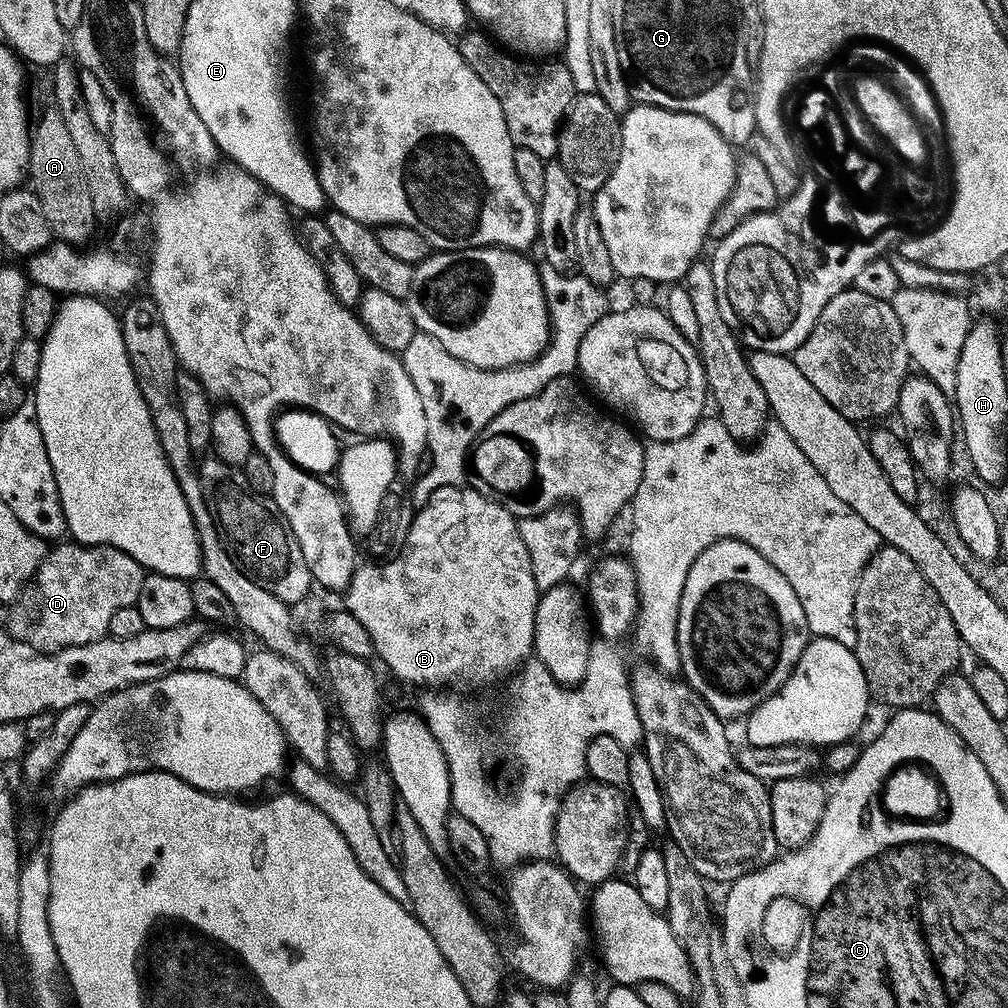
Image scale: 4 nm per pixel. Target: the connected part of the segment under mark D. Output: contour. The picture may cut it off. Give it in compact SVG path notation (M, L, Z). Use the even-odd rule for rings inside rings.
M72 540L57 543L45 553L34 579L25 584L12 604L8 612L6 631L16 640L26 642L32 648L46 653L105 638L110 619L116 610L122 606L135 605L145 575L145 569L122 548L77 544Z

